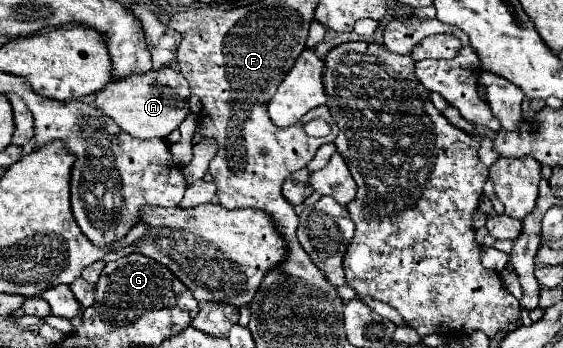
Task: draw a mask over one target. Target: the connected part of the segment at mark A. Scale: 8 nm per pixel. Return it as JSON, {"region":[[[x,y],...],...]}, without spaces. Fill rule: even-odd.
{"region":[[[173,67],[149,71],[145,75],[131,75],[123,81],[107,83],[103,91],[99,91],[95,105],[103,109],[113,121],[129,135],[137,139],[155,139],[169,137],[183,119],[189,115],[189,83],[185,77]]]}

